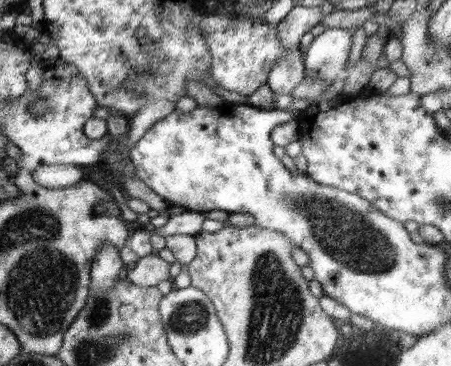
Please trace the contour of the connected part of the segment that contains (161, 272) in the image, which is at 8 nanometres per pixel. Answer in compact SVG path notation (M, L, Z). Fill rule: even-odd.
M149 255L139 258L133 270L124 269L123 277L129 279L135 286L156 287L163 280L171 280L169 268L169 262L159 257L159 255Z

